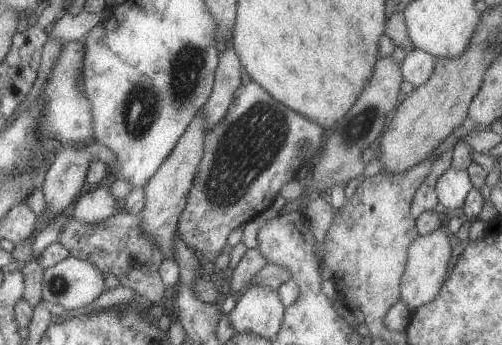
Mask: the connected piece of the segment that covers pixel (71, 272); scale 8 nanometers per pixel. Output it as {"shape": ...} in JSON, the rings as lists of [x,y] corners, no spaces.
{"shape":[[[69,256],[55,266],[44,270],[42,300],[49,305],[61,304],[65,310],[83,308],[93,302],[105,290],[104,274],[86,260]]]}

